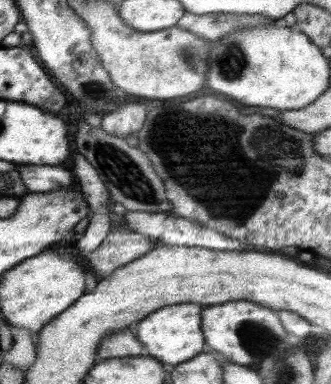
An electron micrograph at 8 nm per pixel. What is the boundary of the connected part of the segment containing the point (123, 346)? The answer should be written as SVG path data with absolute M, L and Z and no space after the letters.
M137 325L126 327L122 331L114 331L100 342L98 357L100 359L114 359L121 357L138 357L145 354L146 350L141 341L138 341L135 330Z

